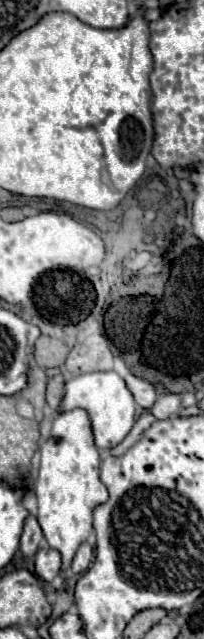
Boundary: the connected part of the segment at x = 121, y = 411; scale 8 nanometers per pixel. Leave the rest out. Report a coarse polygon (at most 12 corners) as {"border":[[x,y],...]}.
{"border":[[115,371],[65,381],[61,409],[89,413],[95,445],[133,429],[137,403]]}

